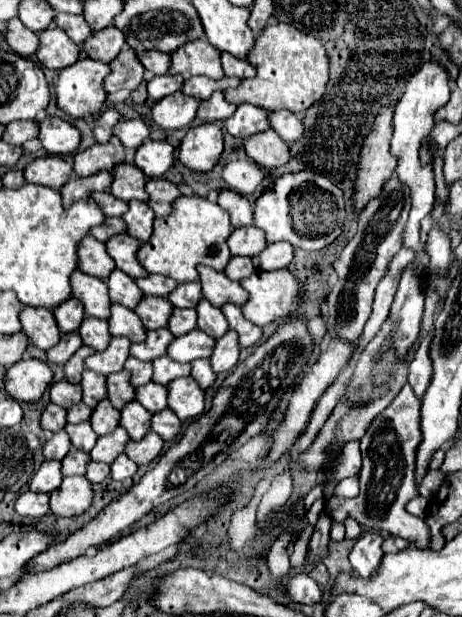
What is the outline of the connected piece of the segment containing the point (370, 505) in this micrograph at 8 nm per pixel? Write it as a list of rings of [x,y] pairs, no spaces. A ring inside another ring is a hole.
[[[406,383],[394,401],[370,423],[362,445],[362,471],[360,471],[360,495],[354,499],[332,497],[330,513],[334,521],[342,521],[348,515],[354,517],[360,525],[368,529],[382,529],[392,535],[416,541],[418,547],[430,547],[430,529],[420,517],[412,517],[404,505],[418,495],[414,483],[414,455],[416,445],[420,443],[420,399],[412,393],[412,387]]]

